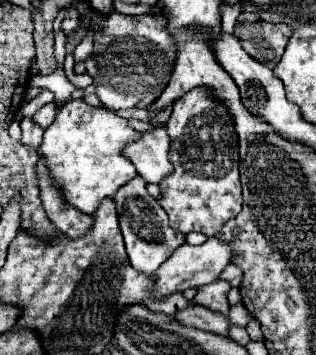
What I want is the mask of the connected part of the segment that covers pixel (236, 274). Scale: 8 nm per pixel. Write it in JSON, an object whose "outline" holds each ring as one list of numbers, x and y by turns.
{"outline":[[230,264,228,268,224,268,224,272,222,272,218,278,222,278,222,280,230,282,230,286,238,286,238,284,242,282,242,270,240,270,238,266]]}

